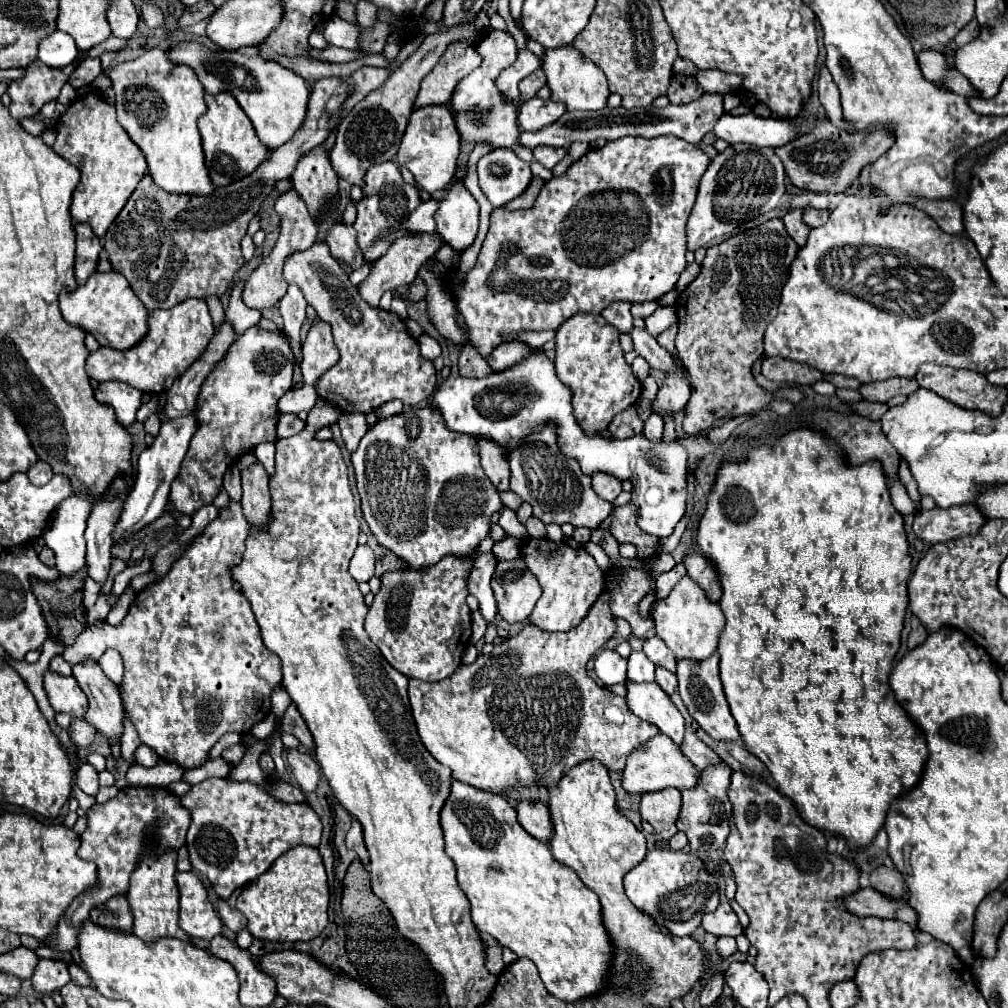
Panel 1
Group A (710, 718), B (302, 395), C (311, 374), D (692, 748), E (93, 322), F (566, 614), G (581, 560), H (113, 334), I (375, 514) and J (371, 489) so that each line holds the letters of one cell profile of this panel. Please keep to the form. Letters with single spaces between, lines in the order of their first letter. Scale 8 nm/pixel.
A
B
C
D
E H
F G
I J

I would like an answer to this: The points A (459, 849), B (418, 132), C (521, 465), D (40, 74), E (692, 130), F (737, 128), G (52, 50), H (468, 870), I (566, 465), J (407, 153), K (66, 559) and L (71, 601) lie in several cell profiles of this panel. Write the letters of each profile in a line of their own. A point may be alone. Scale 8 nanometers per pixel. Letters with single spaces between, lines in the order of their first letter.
A H
B J
C I
D
E
F
G
K
L

